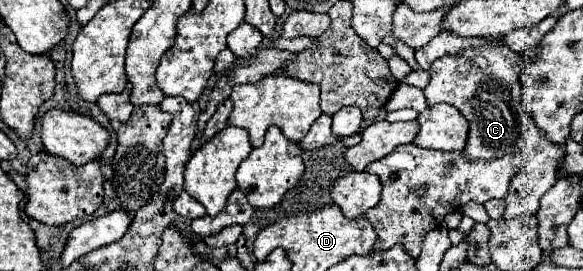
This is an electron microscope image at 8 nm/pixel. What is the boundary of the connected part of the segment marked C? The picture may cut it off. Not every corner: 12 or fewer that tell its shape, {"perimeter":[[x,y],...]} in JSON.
{"perimeter":[[502,44],[430,68],[430,106],[468,118],[464,154],[522,150],[505,219],[536,216],[564,154],[524,112],[522,56]]}

